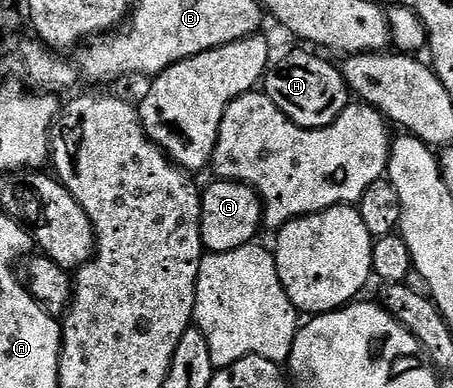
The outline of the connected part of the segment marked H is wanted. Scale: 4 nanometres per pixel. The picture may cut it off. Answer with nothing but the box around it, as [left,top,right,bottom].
[265,50,353,130]

